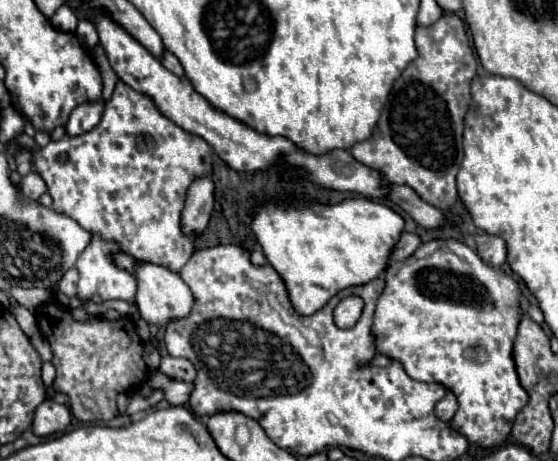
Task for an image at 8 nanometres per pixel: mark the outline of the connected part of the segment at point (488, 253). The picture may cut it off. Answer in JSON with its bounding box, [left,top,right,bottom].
[475,232,507,266]

